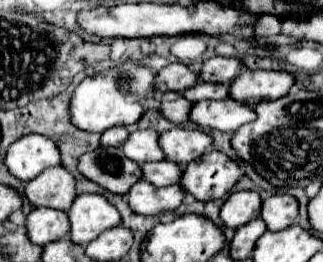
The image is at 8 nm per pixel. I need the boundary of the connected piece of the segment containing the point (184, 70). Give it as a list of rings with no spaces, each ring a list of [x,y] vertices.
[[[175,61],[175,63],[169,63],[167,67],[163,67],[159,71],[157,81],[155,81],[155,87],[157,87],[159,93],[163,93],[163,91],[183,93],[189,87],[193,87],[197,81],[199,81],[199,71],[191,69],[185,63]]]

